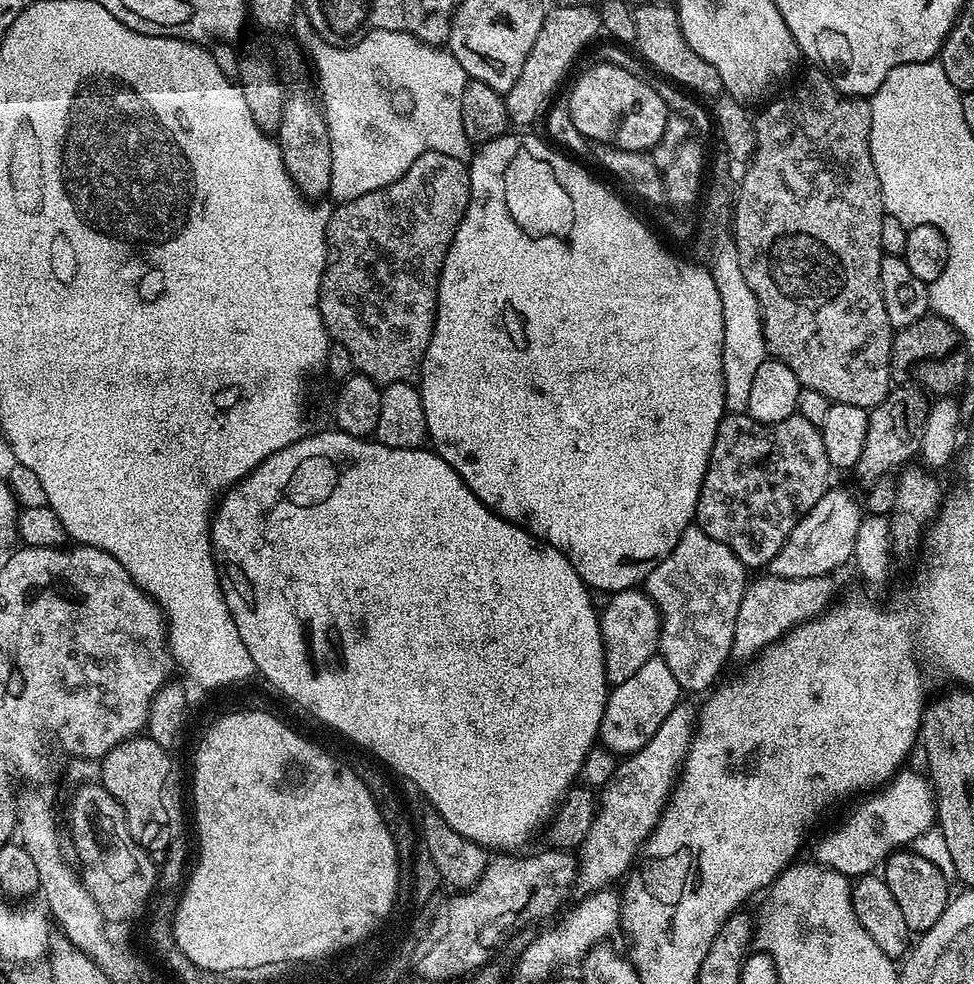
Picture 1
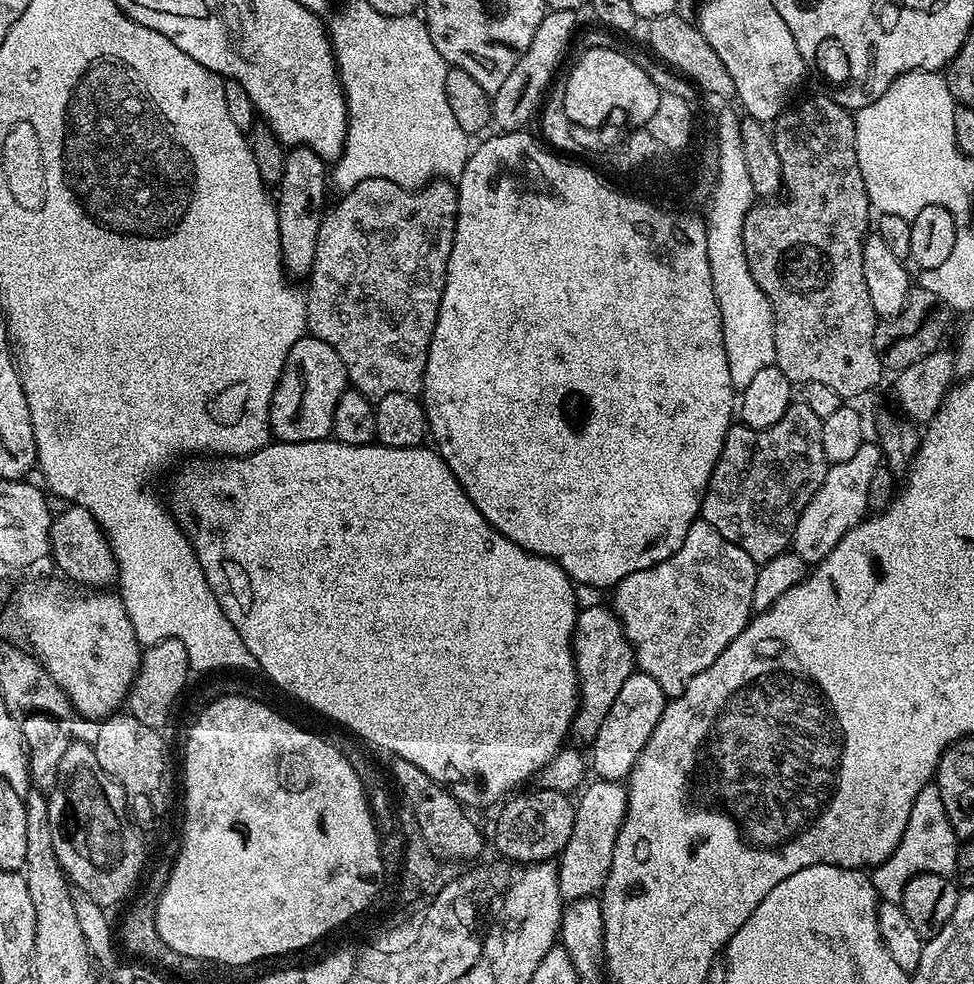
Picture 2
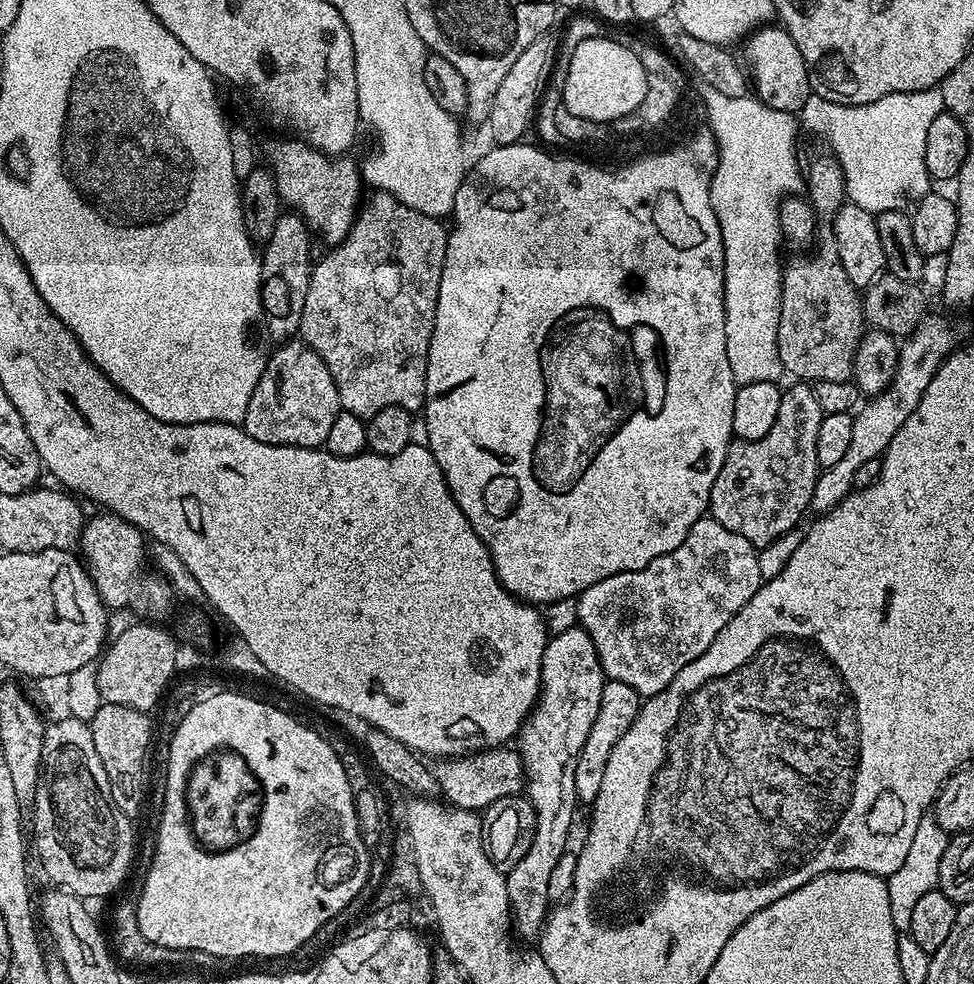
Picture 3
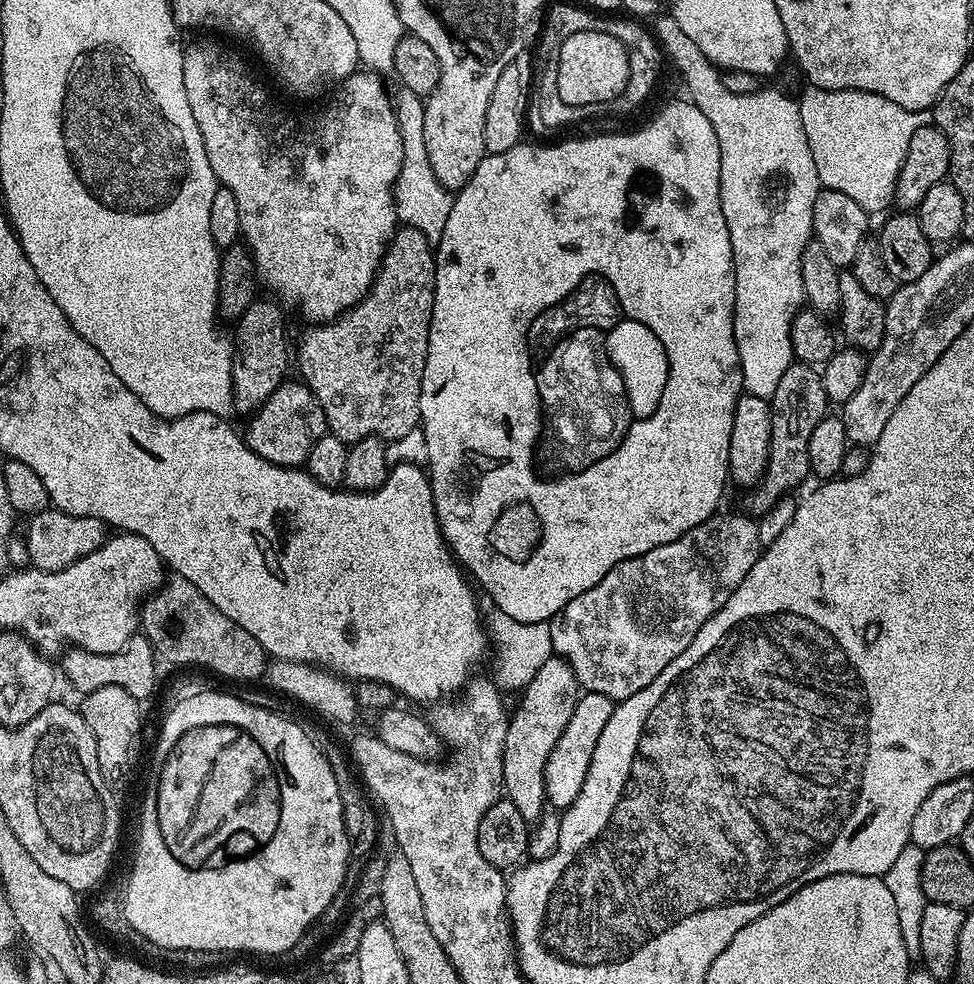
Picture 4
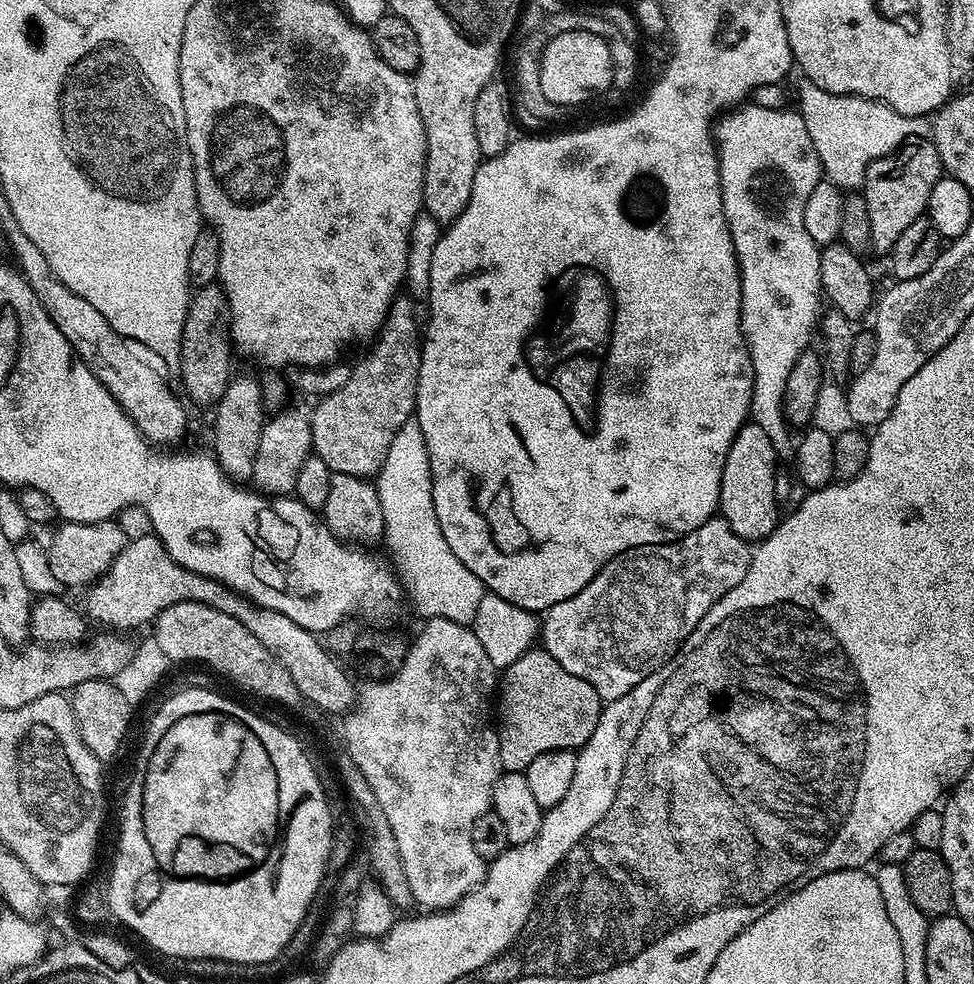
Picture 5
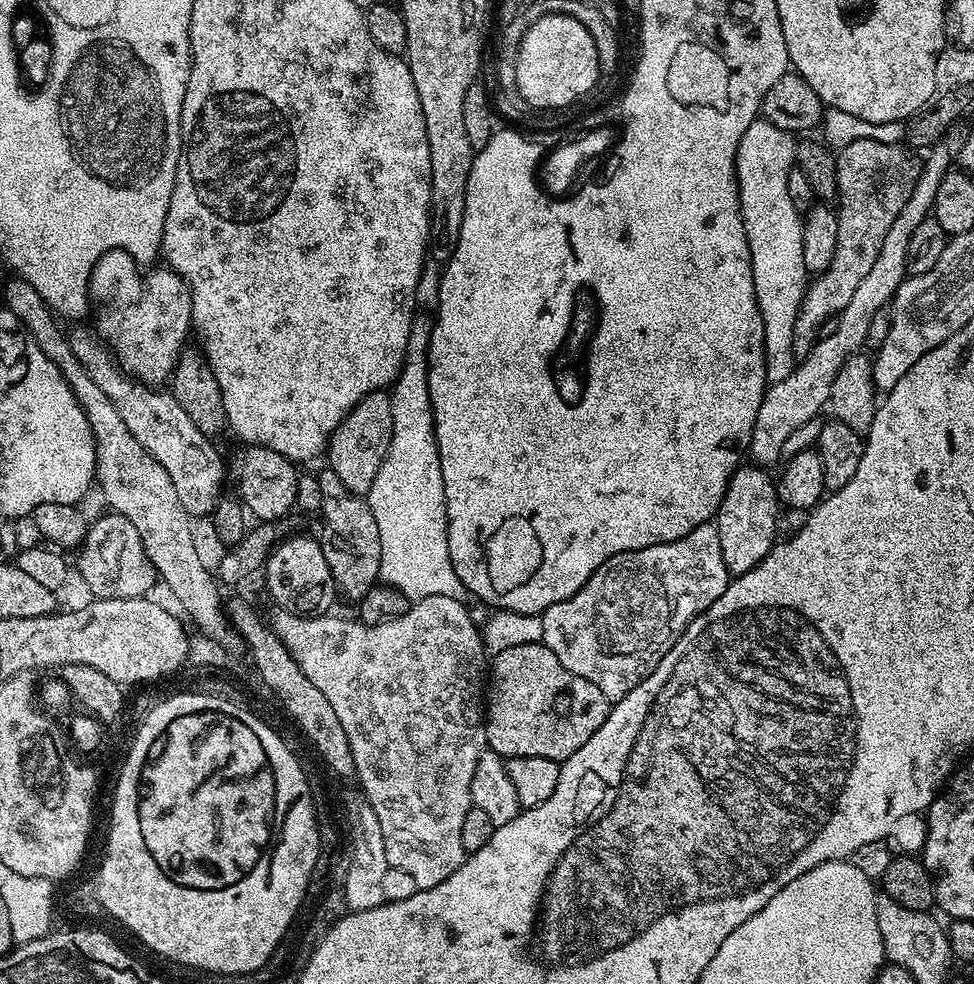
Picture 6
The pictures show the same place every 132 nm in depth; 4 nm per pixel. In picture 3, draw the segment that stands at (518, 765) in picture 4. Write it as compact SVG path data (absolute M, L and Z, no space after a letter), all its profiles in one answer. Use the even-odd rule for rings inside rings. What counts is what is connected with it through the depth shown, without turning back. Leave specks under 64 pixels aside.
M575 626L549 639L542 656L540 699L524 721L518 737L518 751L526 777L526 795L536 811L534 842L530 850L526 850L522 862L506 872L514 932L524 940L535 941L548 918L548 897L553 895L550 876L564 852L569 851L568 835L578 809L574 768L582 754L582 746L586 746L594 718L598 718L605 683L598 650L584 628Z

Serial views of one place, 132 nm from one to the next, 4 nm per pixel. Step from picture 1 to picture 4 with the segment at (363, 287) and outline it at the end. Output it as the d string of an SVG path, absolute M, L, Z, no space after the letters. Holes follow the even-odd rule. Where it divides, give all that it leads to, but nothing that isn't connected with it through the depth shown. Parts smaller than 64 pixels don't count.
M407 226L397 227L396 235L388 243L388 251L384 254L384 263L380 265L372 290L367 292L354 308L349 308L335 320L316 322L312 328L300 340L300 368L304 371L303 379L316 396L316 400L322 406L324 417L328 423L328 432L336 436L345 444L351 446L367 436L379 436L385 442L391 442L402 438L402 434L410 434L420 423L420 391L422 390L422 370L428 353L428 327L432 321L432 303L434 302L434 286L436 285L436 257L433 245L418 230Z

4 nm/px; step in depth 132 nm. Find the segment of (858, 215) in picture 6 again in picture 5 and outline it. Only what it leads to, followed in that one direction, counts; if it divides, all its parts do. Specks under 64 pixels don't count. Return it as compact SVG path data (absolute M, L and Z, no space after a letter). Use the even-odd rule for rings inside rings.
M928 138L905 143L895 154L870 162L864 175L862 195L870 210L870 234L875 251L891 253L902 230L927 213L930 190L934 190L934 182L938 182L941 175L938 150Z

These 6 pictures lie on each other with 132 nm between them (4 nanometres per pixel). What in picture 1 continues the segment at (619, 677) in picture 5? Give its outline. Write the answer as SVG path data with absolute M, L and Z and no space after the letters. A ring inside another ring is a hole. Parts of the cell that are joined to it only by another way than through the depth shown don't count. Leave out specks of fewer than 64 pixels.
M698 526L685 530L682 538L678 538L678 546L674 546L674 550L670 550L670 554L666 554L666 558L662 558L642 581L643 591L648 593L660 614L659 659L670 666L670 674L674 674L678 686L685 693L707 693L721 679L720 667L732 656L738 606L742 606L744 589L749 583L749 573L743 562L730 550L730 546L710 538L710 534Z

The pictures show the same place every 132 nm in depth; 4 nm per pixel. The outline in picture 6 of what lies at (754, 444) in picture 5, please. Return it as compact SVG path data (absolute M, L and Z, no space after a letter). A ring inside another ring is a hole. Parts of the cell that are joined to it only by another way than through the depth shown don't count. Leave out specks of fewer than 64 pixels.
M751 467L737 468L714 517L718 542L722 546L722 562L726 562L733 577L746 574L758 566L758 562L770 554L773 544L778 540L778 497L773 477L768 477L763 467Z

